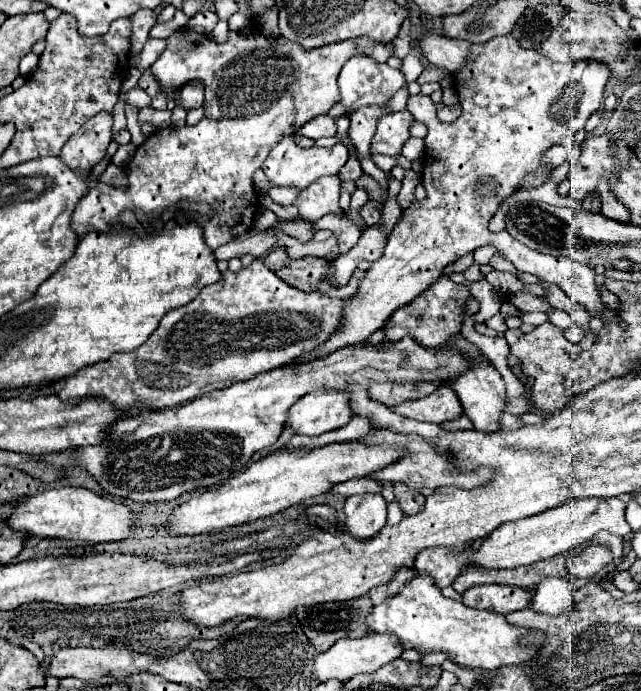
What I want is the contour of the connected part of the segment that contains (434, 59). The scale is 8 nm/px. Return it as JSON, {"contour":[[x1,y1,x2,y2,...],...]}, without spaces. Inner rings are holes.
{"contour":[[440,34,422,36,418,40,418,48,430,64,446,68,452,74,466,64,466,56,470,52,470,44,466,40,452,40]]}

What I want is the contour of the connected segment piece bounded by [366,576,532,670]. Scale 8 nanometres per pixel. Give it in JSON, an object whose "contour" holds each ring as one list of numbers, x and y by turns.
{"contour":[[430,576,412,578,398,596,374,606,366,618,370,632,392,632,404,648,414,648,422,654,446,652,458,666,498,670,512,664,532,660,532,648,520,648,520,636,532,628,520,628,506,622,504,614,490,610,474,610,462,602,442,596]]}

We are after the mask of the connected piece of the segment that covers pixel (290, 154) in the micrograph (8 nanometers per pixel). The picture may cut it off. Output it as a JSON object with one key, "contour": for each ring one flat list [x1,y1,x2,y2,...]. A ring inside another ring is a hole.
{"contour":[[284,138,272,152,270,156,266,158,264,162,264,172,268,176,268,180,274,184,274,186,296,186,296,188,308,188,314,180,322,178,322,176,330,176,330,174,338,174,340,168,346,164,348,160,348,148,338,142,336,146,332,148,300,148,294,144,292,138]]}

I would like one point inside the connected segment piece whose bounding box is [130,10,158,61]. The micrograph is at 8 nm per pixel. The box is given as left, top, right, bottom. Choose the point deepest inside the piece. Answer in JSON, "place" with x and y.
{"place":[143,20]}

